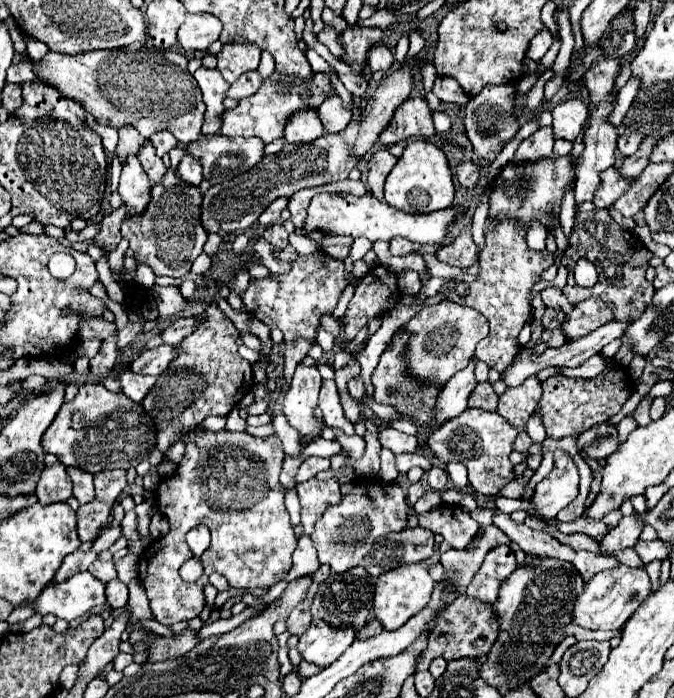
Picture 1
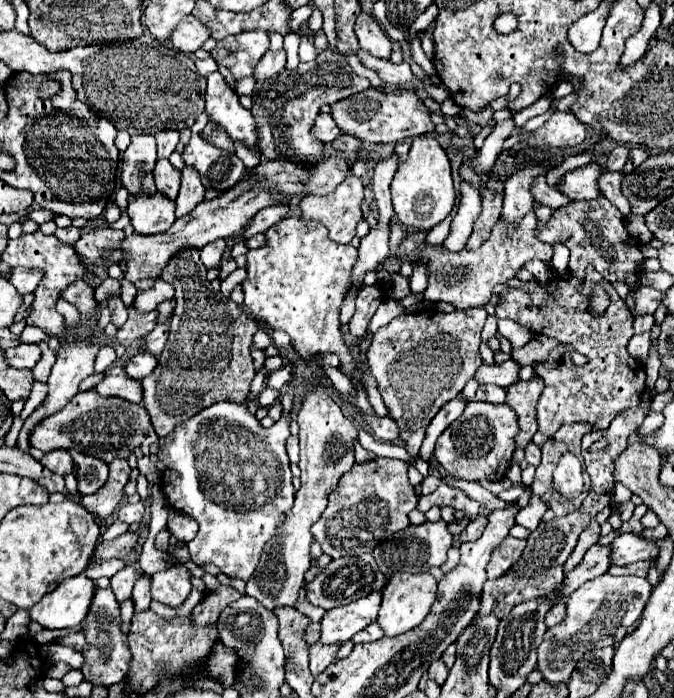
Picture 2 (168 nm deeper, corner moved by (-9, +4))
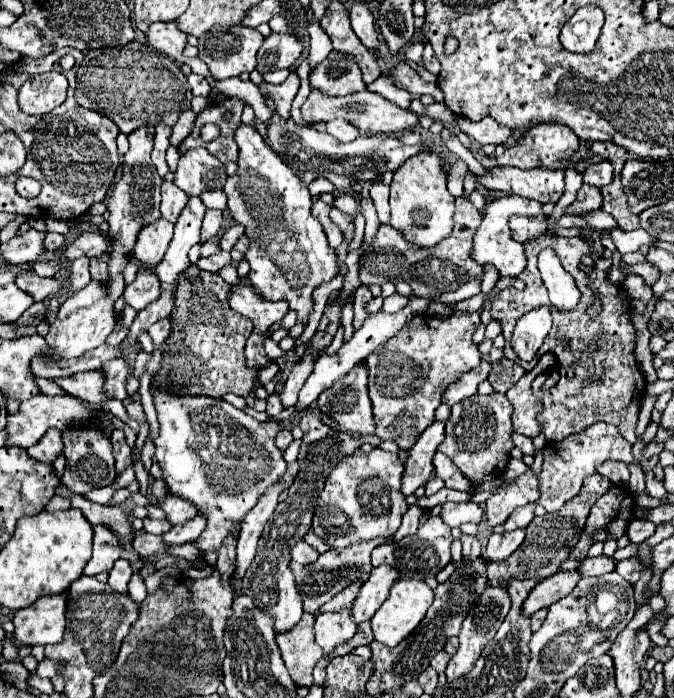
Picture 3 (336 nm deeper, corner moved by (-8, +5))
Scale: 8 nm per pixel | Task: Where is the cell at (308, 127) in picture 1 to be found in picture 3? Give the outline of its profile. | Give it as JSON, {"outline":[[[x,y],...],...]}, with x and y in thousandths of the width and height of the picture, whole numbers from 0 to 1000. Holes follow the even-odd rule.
{"outline":[[[491,172],[491,175],[485,175],[485,189],[488,189],[494,198],[500,198],[503,203],[521,203],[521,201],[527,201],[527,198],[533,195],[530,183],[521,181],[521,178],[512,175],[512,172]]]}

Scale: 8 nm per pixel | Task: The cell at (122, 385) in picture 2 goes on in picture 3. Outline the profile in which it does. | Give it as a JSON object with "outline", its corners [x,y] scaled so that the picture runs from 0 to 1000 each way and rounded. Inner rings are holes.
{"outline":[[[132,530],[132,533],[114,533],[99,542],[85,542],[82,544],[99,564],[117,567],[135,579],[150,579],[159,576],[162,570],[156,567],[153,556],[153,533],[150,530]]]}

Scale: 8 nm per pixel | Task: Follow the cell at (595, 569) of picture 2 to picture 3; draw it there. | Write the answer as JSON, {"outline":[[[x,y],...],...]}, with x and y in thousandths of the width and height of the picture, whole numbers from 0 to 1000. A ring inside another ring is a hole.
{"outline":[[[832,817],[823,825],[803,831],[785,851],[785,857],[776,865],[776,880],[779,883],[791,883],[800,871],[812,871],[818,865],[823,865],[826,860],[832,860],[835,854],[841,854],[859,831],[859,819],[856,817]]]}

